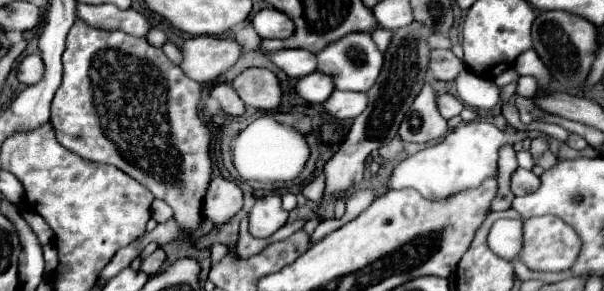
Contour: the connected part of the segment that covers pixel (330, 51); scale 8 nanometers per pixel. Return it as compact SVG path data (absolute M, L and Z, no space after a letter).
M367 33L345 35L343 39L337 39L335 43L327 45L315 57L317 57L317 71L331 75L335 89L341 89L341 91L359 91L359 93L369 91L369 87L375 83L383 65L383 53L377 49L371 35Z

